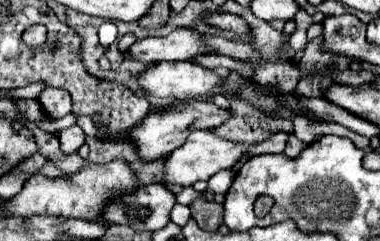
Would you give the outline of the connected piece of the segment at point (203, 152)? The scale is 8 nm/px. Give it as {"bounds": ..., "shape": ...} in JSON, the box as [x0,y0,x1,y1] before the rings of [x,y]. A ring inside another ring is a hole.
{"bounds":[164,130,288,186],"shape":[[[196,130],[188,136],[188,140],[176,148],[164,162],[164,170],[166,170],[166,182],[168,184],[182,184],[182,186],[192,186],[196,180],[210,180],[216,172],[226,170],[226,168],[234,168],[244,156],[256,156],[256,154],[280,154],[284,152],[286,146],[286,138],[288,134],[280,132],[276,136],[270,136],[268,140],[256,142],[256,144],[236,144],[232,140],[224,140],[216,134],[212,134],[210,130]]]}

